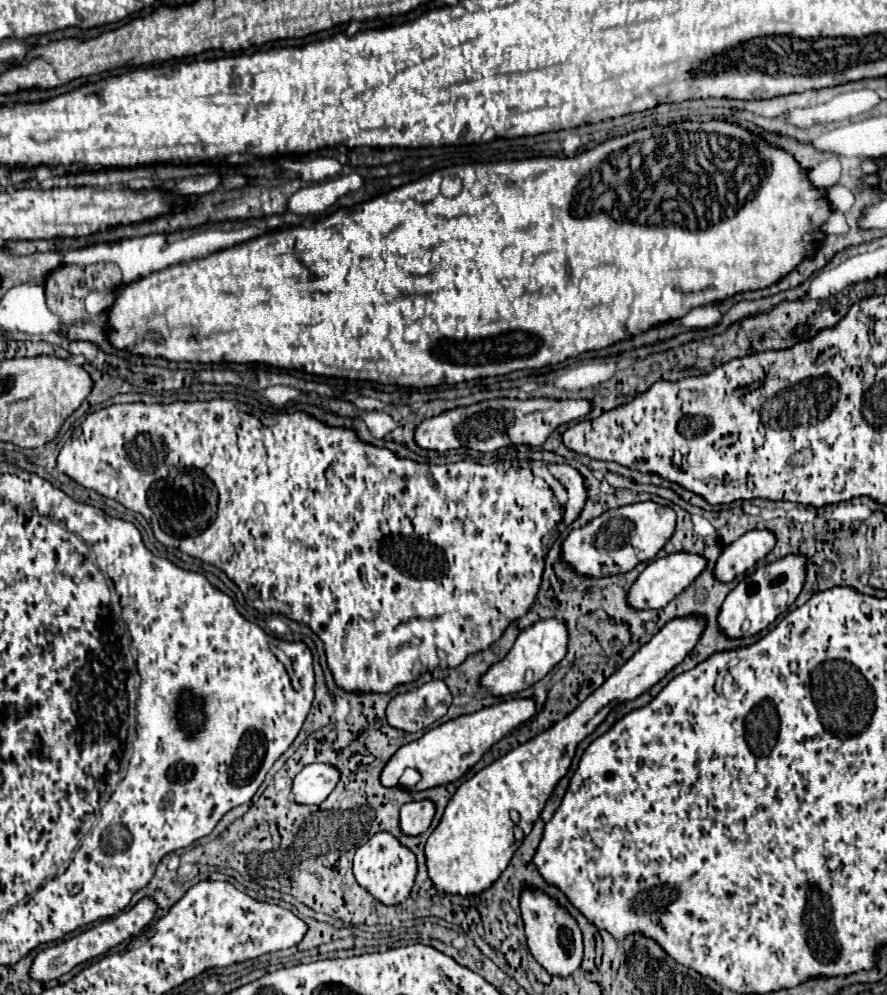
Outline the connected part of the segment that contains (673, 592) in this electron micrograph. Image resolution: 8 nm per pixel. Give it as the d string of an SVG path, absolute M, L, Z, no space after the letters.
M672 553L662 559L654 559L652 563L648 563L648 567L638 575L634 585L628 589L626 603L636 611L660 609L668 605L676 595L680 595L700 575L704 565L706 561L700 555L690 555L690 553Z

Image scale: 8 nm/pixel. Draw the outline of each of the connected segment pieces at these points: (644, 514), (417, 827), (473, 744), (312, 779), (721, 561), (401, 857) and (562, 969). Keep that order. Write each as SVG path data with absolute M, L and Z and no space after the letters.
M654 501L632 503L618 509L608 509L600 517L592 519L580 529L570 531L562 543L560 559L576 575L584 577L610 577L634 569L640 561L654 559L664 543L672 537L676 525L676 513Z
M430 799L422 801L410 801L400 809L400 827L406 835L420 835L424 833L436 813L436 805Z
M510 699L504 703L498 703L494 707L458 717L456 721L446 721L434 729L430 729L426 735L422 735L418 741L412 741L404 747L400 747L382 773L382 785L398 785L402 773L406 769L416 769L420 773L420 781L414 785L414 791L422 791L428 787L444 785L458 781L472 765L480 761L480 757L496 743L500 737L504 737L508 731L512 731L522 721L530 719L534 715L534 701L532 699Z
M326 763L306 765L296 775L292 785L296 803L320 805L332 793L338 779L340 779L340 771L334 765L326 765Z
M768 529L762 531L748 531L740 539L736 539L732 545L724 547L720 557L714 565L714 577L722 583L730 583L734 577L740 577L748 573L760 559L766 557L766 553L772 549L776 539Z
M388 831L376 833L354 855L356 881L364 889L368 889L384 905L396 905L396 903L404 901L410 895L410 889L412 889L414 879L416 879L416 871L418 871L416 855Z
M524 887L520 893L520 915L528 939L528 949L534 959L550 973L566 977L580 967L582 961L582 933L576 919L552 895L536 887Z

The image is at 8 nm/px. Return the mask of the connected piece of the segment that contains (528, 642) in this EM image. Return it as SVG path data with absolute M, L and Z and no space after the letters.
M548 619L548 621L538 621L538 623L530 625L528 629L520 631L520 635L518 635L514 647L508 651L508 655L502 661L494 663L480 677L480 687L492 697L506 697L506 695L520 693L522 689L528 687L528 683L524 683L524 673L532 671L534 683L540 681L556 663L562 661L562 657L566 653L566 643L568 643L568 633L564 629L564 621Z

